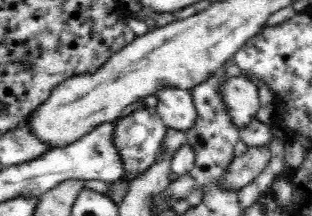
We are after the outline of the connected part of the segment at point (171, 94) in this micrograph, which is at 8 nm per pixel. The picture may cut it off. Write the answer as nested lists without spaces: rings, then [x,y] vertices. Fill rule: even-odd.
[[[174,87],[159,90],[157,97],[157,112],[168,129],[177,132],[191,131],[197,120],[197,109],[192,99],[191,91]]]

